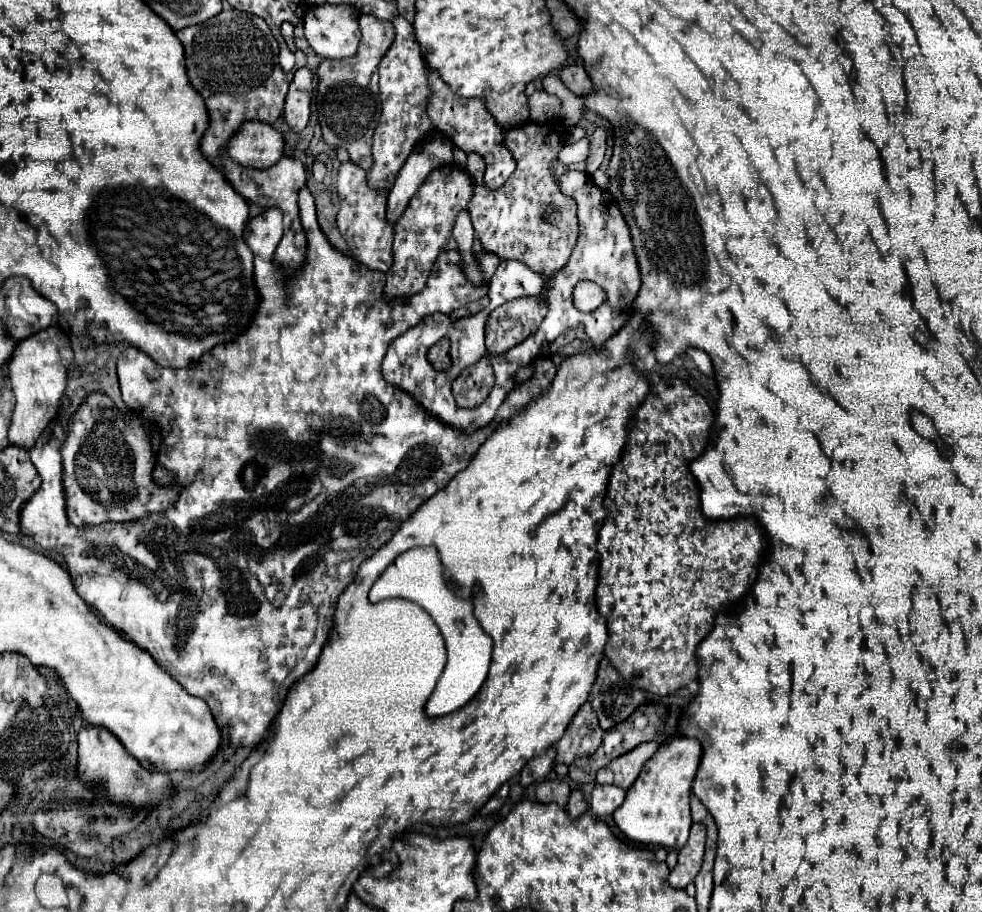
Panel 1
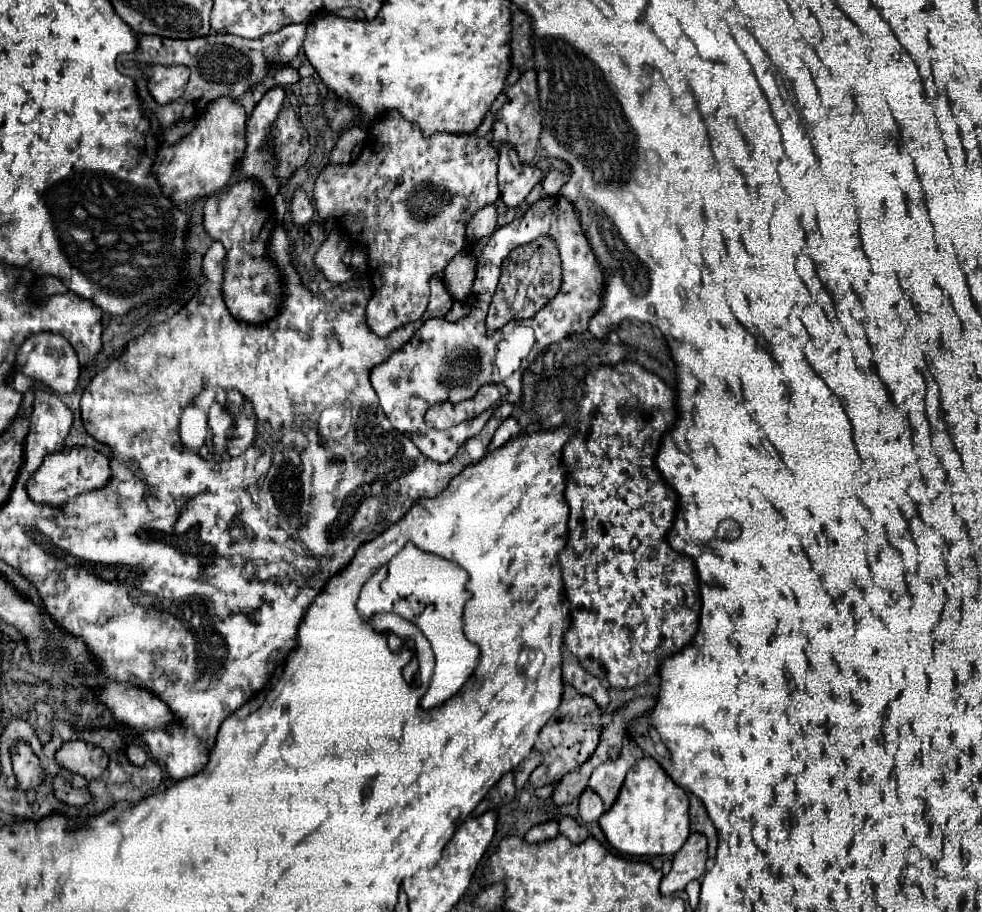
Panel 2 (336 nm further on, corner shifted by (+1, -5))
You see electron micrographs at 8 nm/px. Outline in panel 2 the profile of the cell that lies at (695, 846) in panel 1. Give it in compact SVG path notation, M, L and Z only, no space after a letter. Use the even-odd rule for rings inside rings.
M690 834L684 846L674 854L672 870L662 878L660 892L674 894L686 888L688 882L700 880L706 872L706 836L704 834Z

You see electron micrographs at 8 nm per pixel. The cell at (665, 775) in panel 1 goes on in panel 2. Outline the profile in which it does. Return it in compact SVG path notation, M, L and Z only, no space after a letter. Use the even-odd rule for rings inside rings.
M642 758L628 772L620 794L610 810L600 816L600 828L606 840L630 856L668 856L676 854L690 834L686 792L670 780L654 758Z

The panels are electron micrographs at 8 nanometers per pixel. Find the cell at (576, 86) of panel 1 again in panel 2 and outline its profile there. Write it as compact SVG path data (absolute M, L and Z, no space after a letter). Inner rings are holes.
M526 70L522 72L520 80L506 88L506 102L504 106L494 114L494 126L492 126L492 146L500 148L500 146L512 146L520 160L524 164L532 162L536 158L538 152L538 138L540 138L540 102L538 102L538 84L536 84L536 72L534 70Z

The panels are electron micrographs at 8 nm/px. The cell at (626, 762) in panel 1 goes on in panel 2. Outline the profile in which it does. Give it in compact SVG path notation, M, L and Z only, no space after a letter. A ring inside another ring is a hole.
M626 742L618 760L606 762L592 772L590 788L602 798L606 810L614 804L614 800L618 796L618 790L620 790L620 786L626 778L626 772L636 764L638 758L642 758L642 752L632 752L630 744Z

